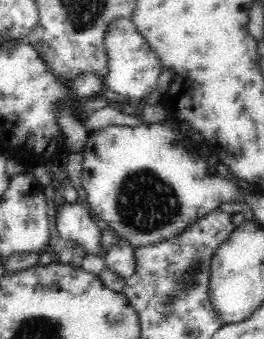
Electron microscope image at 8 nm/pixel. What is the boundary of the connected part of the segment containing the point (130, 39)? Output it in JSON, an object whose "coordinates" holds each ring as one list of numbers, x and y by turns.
{"coordinates":[[125,17,109,23,109,29,105,31,105,52,108,72,103,80,113,93,119,93,127,99,143,99,157,91,157,81,163,68,157,56,150,51,149,44,145,43,145,38,138,35,131,20]]}

